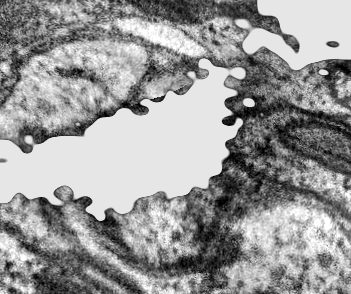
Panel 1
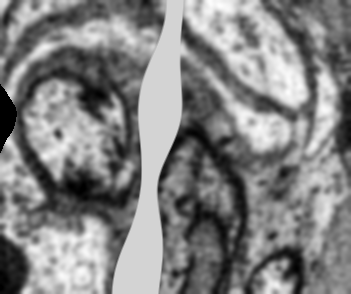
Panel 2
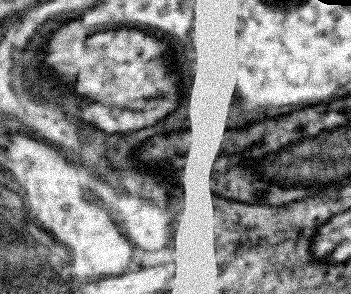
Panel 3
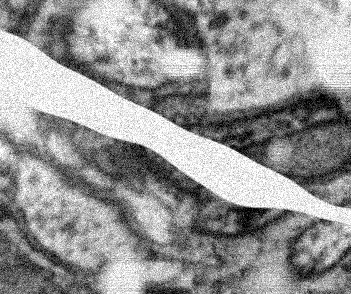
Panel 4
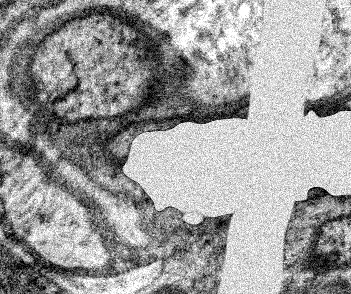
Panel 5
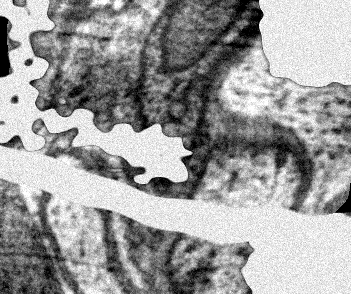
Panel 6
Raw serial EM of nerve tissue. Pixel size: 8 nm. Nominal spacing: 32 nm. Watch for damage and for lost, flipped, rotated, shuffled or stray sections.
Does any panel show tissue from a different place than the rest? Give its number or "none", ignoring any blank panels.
none

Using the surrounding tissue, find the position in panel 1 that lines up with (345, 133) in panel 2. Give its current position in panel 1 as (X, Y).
(180, 14)

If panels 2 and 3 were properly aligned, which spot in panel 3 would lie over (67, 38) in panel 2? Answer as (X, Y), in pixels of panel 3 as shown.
(15, 61)

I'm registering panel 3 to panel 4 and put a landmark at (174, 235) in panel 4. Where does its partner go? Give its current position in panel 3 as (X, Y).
(163, 239)

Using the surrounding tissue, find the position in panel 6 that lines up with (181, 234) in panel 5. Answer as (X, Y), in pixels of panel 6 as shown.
(89, 84)

